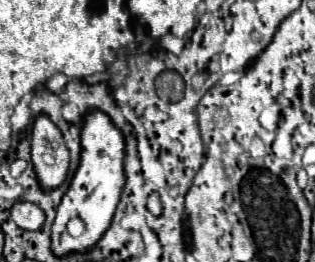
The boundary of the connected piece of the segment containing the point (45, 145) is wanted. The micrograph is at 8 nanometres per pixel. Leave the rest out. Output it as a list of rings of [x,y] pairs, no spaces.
[[[39,116],[33,124],[31,162],[43,192],[53,192],[67,180],[69,150],[61,130],[47,116]]]

